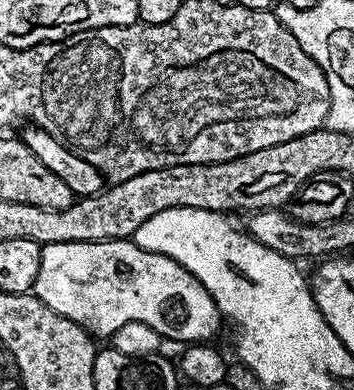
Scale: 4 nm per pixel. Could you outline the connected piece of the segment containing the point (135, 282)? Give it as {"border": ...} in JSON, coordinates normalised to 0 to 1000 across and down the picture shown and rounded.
{"border":[[[370,613],[121,631],[96,756],[141,797],[220,828],[271,869],[314,867],[345,828],[387,823],[435,838],[477,874],[588,879],[627,831],[621,790],[525,685],[390,633]]]}

